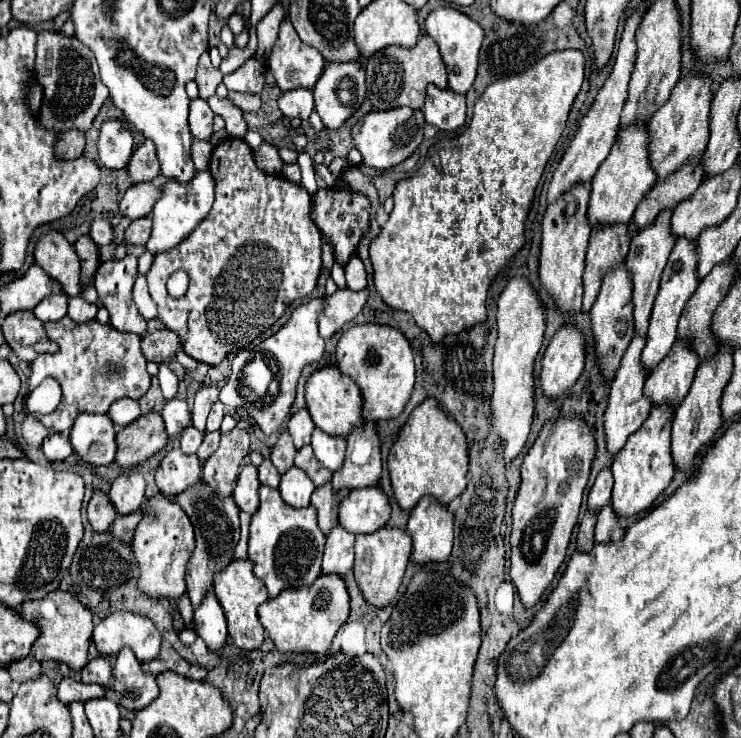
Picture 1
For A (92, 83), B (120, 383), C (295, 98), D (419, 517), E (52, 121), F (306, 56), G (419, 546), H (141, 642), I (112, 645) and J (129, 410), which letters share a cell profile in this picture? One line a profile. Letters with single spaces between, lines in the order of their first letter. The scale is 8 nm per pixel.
A E
B
C
D G
F
H I
J

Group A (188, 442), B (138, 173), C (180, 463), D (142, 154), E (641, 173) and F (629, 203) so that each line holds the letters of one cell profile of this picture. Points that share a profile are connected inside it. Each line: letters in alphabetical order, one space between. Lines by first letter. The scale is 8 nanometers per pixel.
A
B D
C
E F

